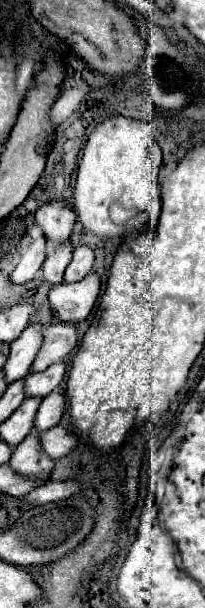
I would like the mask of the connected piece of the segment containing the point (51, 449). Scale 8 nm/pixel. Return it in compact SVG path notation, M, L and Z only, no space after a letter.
M55 426L47 432L41 432L39 442L41 442L41 448L45 450L45 454L49 458L57 460L61 456L67 456L75 448L77 436L73 432L69 432L65 426Z

